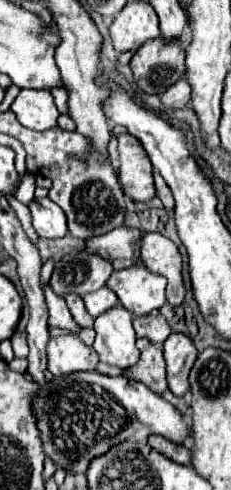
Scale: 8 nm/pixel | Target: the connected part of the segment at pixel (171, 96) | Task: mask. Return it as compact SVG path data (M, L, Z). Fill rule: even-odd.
M182 78L182 80L178 80L172 88L168 88L168 90L164 92L162 102L164 102L164 106L168 106L168 108L182 108L182 106L186 106L186 104L190 102L190 92L192 92L192 88L188 86L188 80Z

